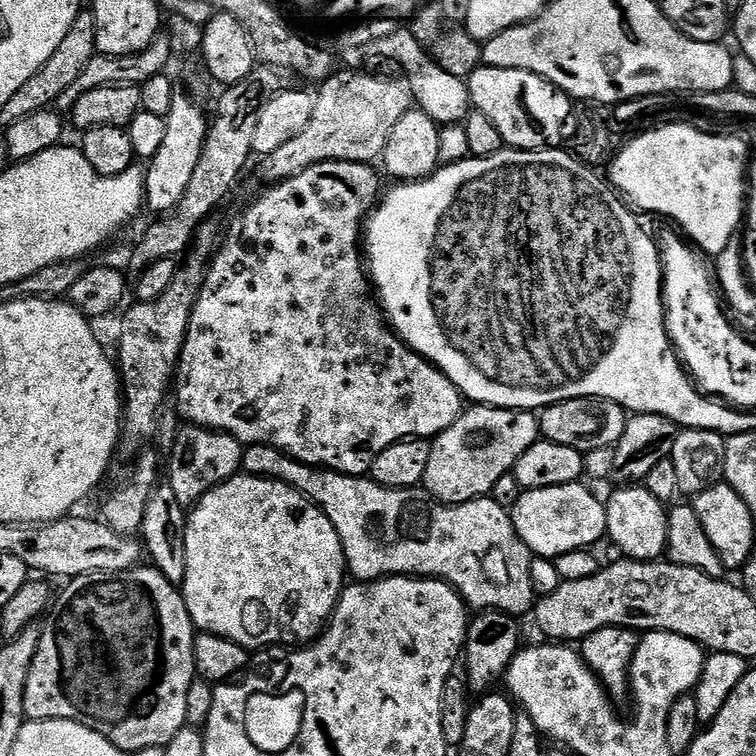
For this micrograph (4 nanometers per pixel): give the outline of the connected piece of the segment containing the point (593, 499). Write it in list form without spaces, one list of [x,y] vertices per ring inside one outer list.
[[[577,482],[521,491],[516,504],[510,509],[510,515],[516,536],[522,538],[533,557],[561,558],[605,539],[608,531],[605,501],[599,500],[590,489],[582,485]]]

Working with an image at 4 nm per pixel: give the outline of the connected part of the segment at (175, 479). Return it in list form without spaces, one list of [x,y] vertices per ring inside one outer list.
[[[184,426],[177,431],[168,460],[166,483],[174,490],[174,498],[185,506],[195,506],[210,490],[225,484],[243,469],[245,445],[228,432],[210,428]]]

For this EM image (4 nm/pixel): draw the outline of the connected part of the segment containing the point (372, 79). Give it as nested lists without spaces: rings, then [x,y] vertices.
[[[333,72],[330,79],[319,85],[320,92],[315,93],[314,114],[310,122],[306,122],[306,130],[290,138],[286,146],[278,146],[278,150],[263,157],[264,176],[268,182],[289,180],[310,166],[331,160],[366,165],[379,161],[394,126],[414,108],[407,79],[399,79],[371,76],[368,72]]]

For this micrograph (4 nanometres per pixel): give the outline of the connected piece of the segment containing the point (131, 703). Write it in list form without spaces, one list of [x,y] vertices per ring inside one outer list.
[[[151,566],[128,568],[125,572],[91,572],[85,576],[73,576],[55,597],[47,617],[48,625],[43,625],[38,642],[38,654],[30,666],[30,678],[26,678],[26,702],[24,715],[28,720],[73,720],[98,734],[102,734],[125,754],[135,754],[146,746],[164,746],[188,724],[186,718],[186,694],[193,680],[197,679],[194,666],[194,638],[198,631],[193,624],[181,589],[171,584],[163,572]]]

